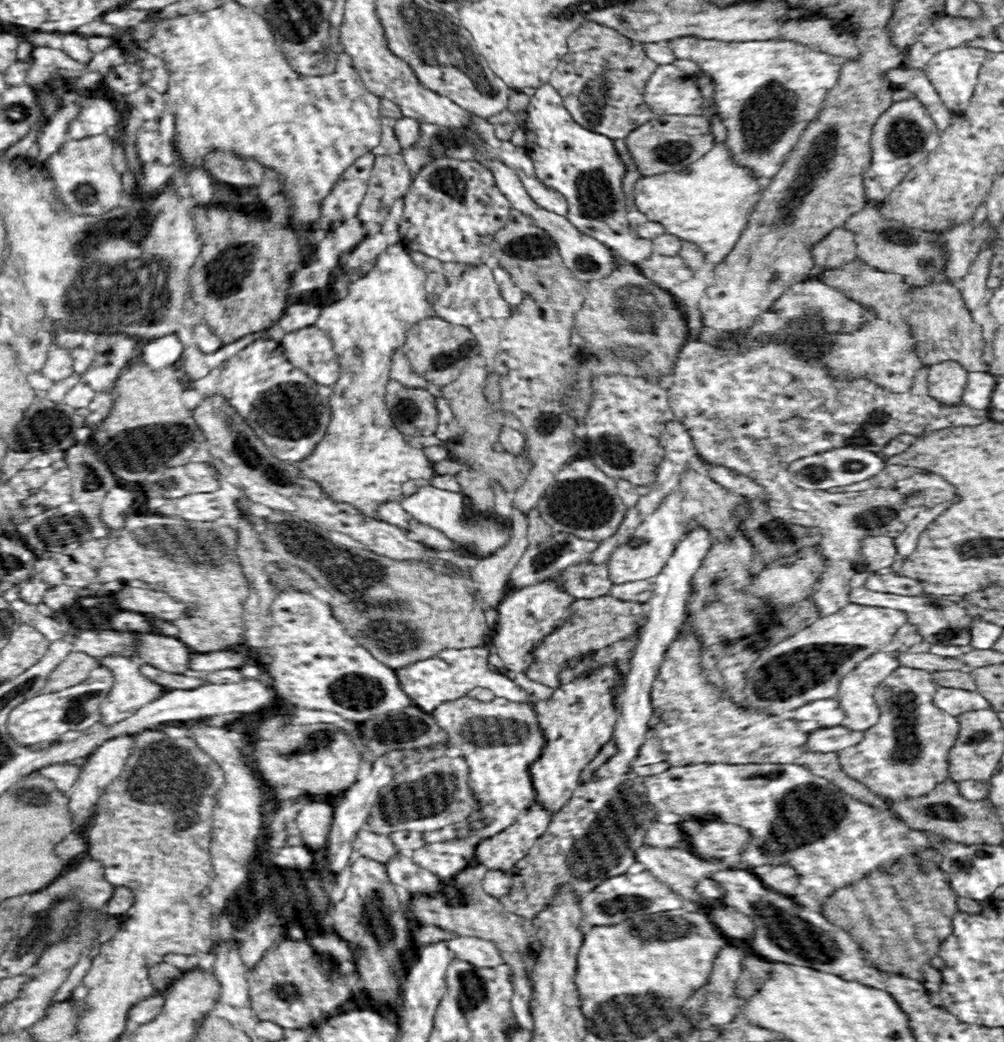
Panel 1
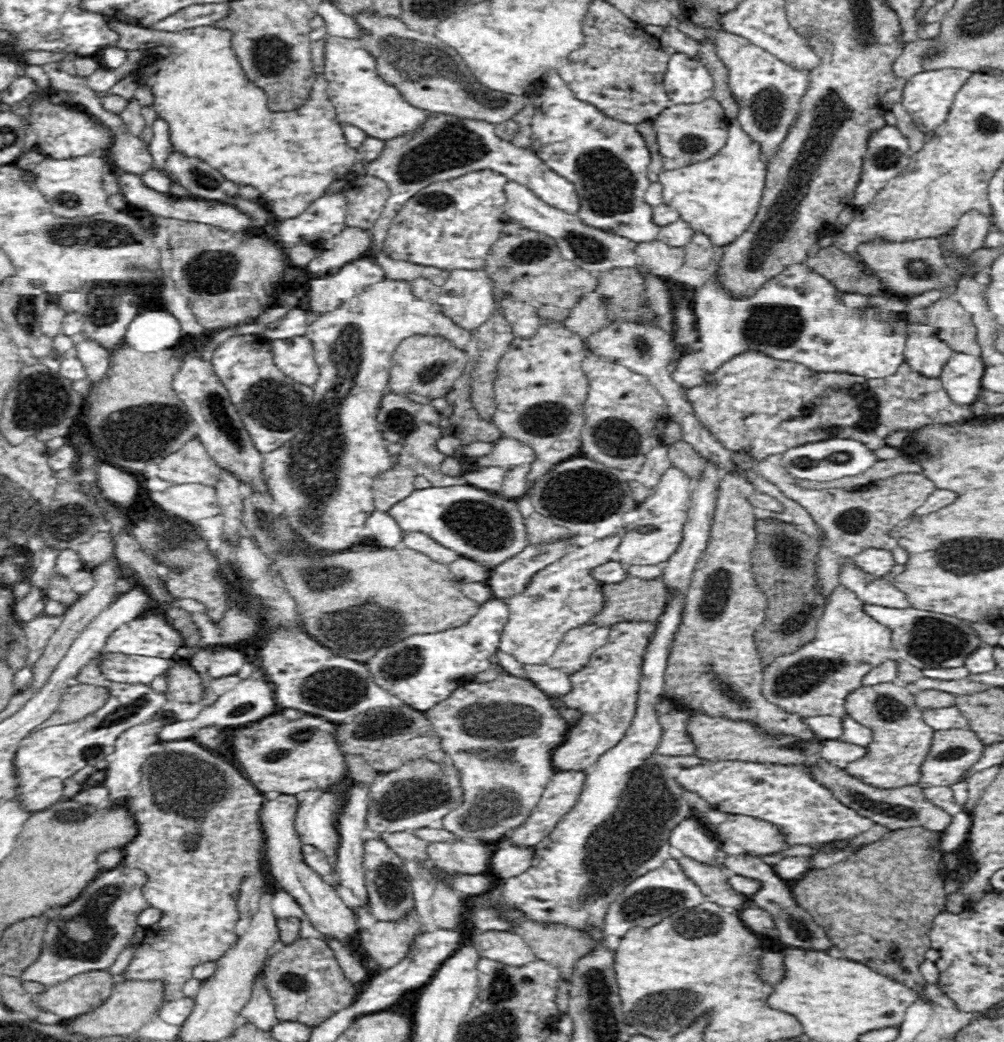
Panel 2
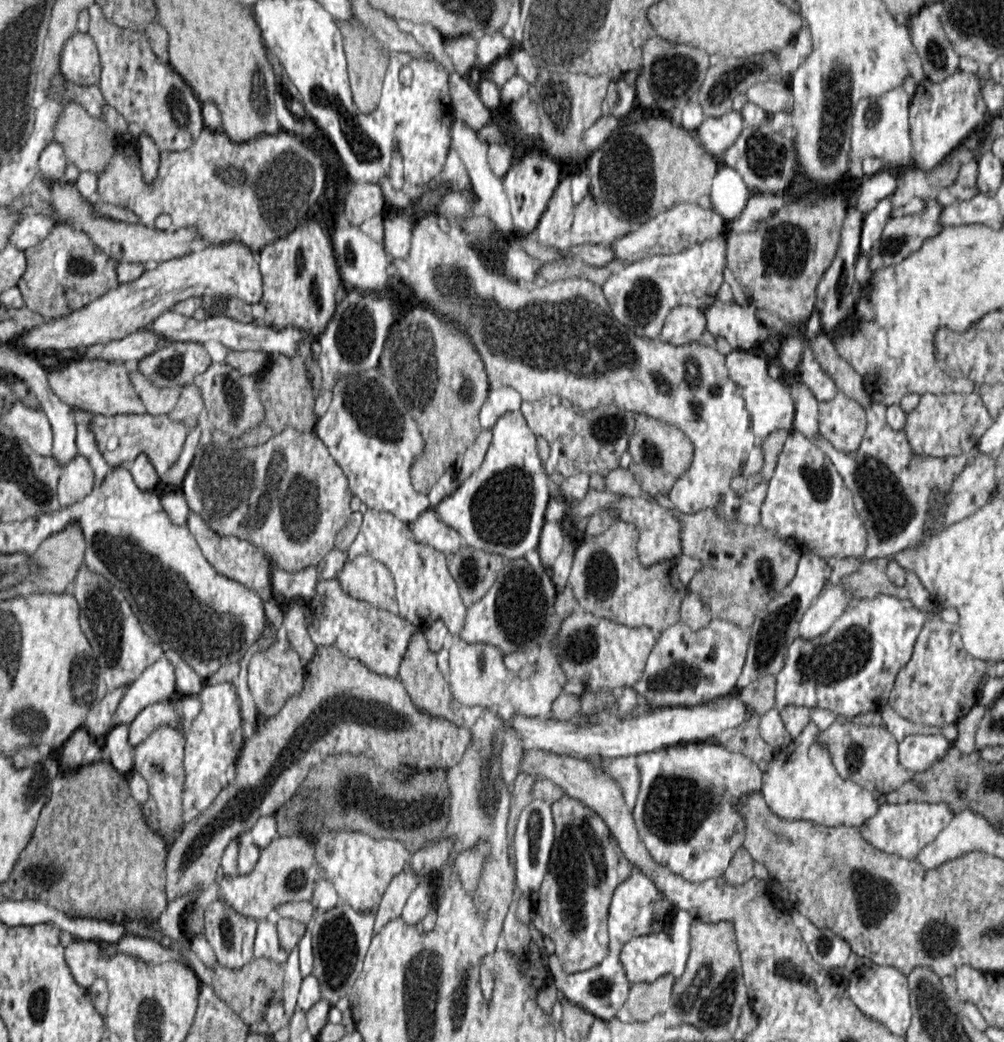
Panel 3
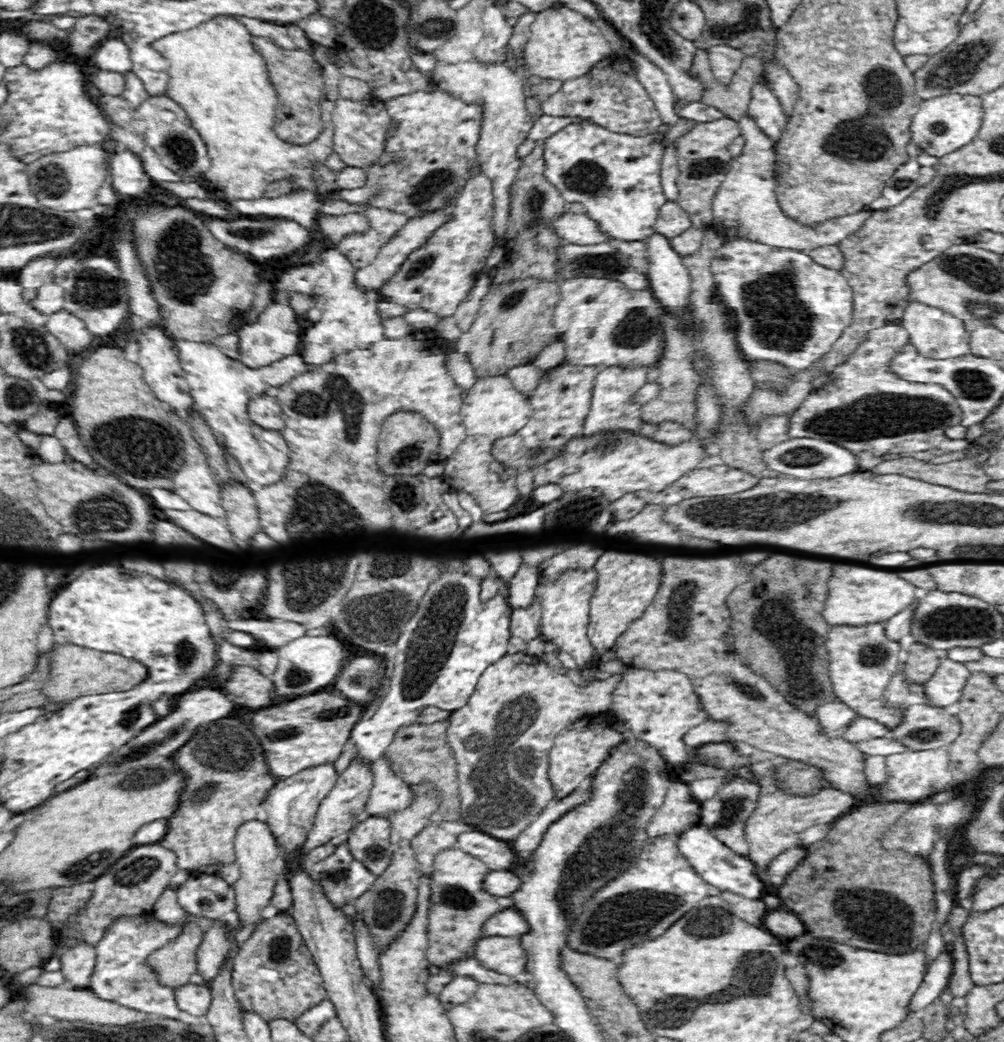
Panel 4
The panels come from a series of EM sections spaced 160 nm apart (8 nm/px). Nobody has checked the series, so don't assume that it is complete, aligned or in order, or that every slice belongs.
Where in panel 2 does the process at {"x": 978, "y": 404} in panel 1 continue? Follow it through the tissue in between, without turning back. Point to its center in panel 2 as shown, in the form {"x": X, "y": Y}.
{"x": 963, "y": 377}

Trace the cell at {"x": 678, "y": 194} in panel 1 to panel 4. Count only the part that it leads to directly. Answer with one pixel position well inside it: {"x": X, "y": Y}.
{"x": 747, "y": 202}

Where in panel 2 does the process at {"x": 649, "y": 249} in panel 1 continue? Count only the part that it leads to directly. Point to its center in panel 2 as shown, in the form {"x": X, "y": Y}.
{"x": 609, "y": 163}

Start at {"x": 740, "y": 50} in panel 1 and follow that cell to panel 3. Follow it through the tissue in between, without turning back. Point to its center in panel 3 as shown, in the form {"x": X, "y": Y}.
{"x": 902, "y": 830}

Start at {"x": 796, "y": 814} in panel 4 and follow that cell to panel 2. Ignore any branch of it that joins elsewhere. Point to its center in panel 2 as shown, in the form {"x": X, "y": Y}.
{"x": 761, "y": 839}

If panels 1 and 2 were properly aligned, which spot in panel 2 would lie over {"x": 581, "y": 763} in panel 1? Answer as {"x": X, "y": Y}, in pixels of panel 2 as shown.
{"x": 599, "y": 751}

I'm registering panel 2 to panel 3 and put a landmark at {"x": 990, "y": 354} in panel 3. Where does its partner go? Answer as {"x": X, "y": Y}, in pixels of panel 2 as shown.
{"x": 287, "y": 52}

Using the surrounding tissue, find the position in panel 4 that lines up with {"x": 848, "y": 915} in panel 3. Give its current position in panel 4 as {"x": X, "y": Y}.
{"x": 864, "y": 163}

